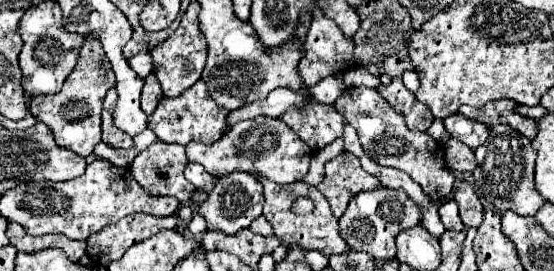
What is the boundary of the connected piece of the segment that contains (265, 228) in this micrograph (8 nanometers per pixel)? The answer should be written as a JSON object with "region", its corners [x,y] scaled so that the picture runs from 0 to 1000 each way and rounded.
{"region":[[[469,793],[469,801],[466,801],[462,815],[457,815],[455,830],[451,830],[451,852],[469,860],[469,867],[487,867],[487,860],[491,860],[491,830],[480,801],[477,801],[477,793]]]}

